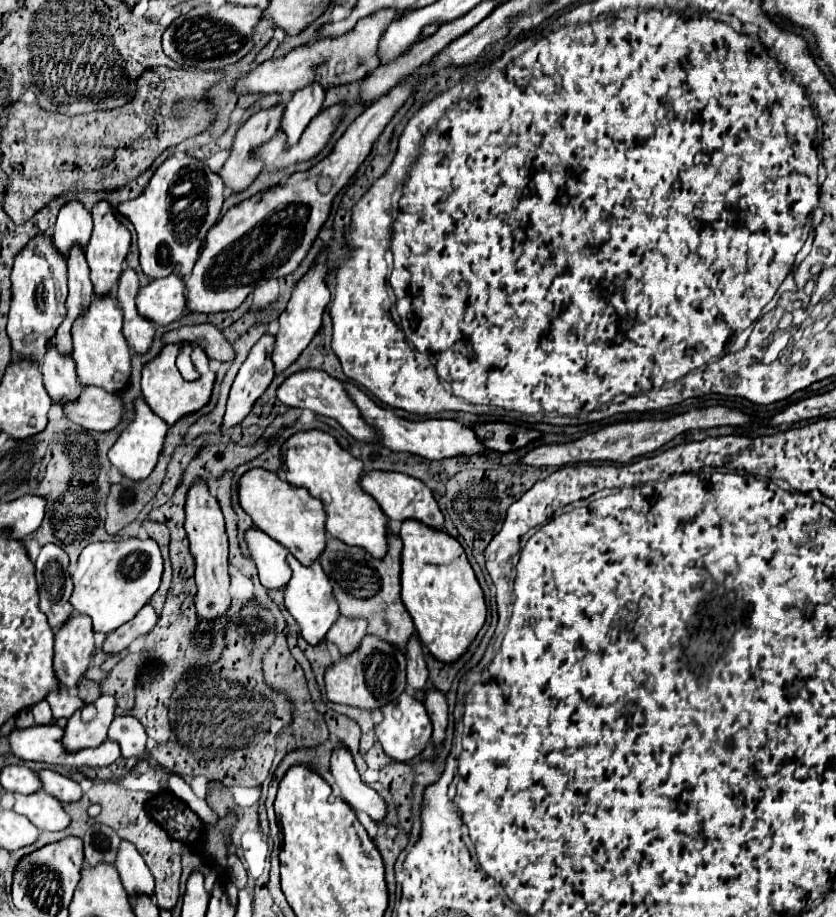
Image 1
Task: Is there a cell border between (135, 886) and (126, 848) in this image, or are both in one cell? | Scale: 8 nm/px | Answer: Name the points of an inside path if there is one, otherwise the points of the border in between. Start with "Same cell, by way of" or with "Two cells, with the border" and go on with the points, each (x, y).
Same cell, by way of (128, 875)

